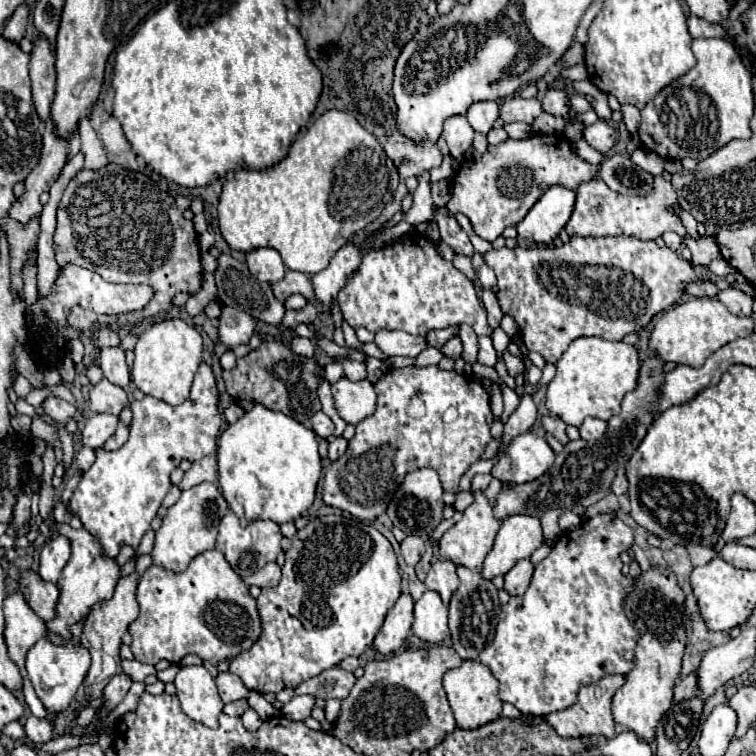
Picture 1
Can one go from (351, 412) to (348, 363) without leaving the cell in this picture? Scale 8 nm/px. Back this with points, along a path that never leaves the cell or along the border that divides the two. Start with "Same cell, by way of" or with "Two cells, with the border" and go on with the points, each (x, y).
Two cells, with the border (343, 375), (346, 376), (348, 380), (352, 380), (352, 382), (359, 382), (360, 380), (366, 379)

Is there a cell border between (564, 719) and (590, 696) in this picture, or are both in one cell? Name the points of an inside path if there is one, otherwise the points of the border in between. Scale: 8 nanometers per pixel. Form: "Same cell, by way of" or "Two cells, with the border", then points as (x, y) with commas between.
Same cell, by way of (591, 717)

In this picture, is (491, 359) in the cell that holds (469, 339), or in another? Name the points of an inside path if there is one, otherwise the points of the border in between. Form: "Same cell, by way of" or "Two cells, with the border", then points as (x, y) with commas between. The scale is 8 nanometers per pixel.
Two cells, with the border (477, 362), (477, 355), (479, 352), (479, 337)

